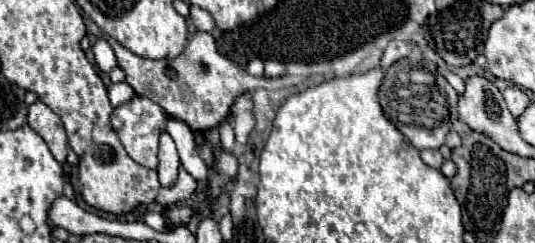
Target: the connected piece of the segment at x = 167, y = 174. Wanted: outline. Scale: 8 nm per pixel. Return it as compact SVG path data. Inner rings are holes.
M164 131L160 135L160 151L158 151L158 181L162 187L172 187L176 183L178 177L178 167L180 167L180 159L176 153L176 145L172 141L172 137Z

